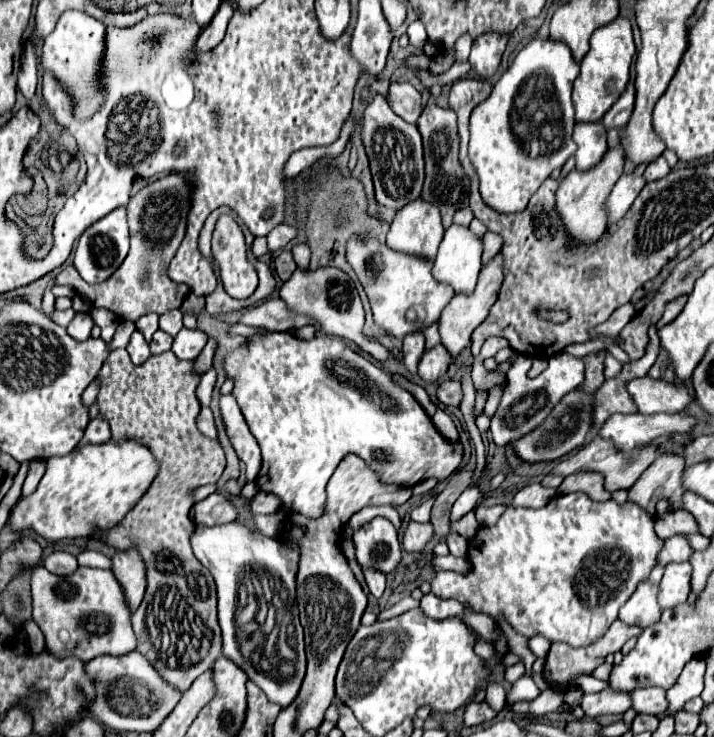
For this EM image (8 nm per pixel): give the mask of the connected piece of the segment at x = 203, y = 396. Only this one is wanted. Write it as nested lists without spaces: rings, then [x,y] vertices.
[[[210,368],[210,370],[202,376],[202,380],[200,380],[200,384],[198,384],[198,390],[196,390],[198,400],[200,400],[202,406],[210,406],[212,392],[214,392],[214,384],[216,384],[216,370]]]

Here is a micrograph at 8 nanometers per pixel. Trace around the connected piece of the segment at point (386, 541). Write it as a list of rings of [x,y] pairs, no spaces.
[[[376,516],[360,530],[350,534],[356,546],[356,558],[360,566],[378,568],[390,574],[400,564],[400,542],[396,528],[390,520]]]

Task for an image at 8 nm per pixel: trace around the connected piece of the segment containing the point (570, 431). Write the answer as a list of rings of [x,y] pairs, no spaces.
[[[570,392],[566,394],[558,406],[550,412],[550,416],[530,434],[522,436],[518,442],[512,442],[516,454],[524,462],[542,462],[542,460],[558,460],[564,454],[572,452],[574,448],[580,448],[586,442],[586,434],[590,430],[590,412],[592,412],[592,394],[582,392]]]

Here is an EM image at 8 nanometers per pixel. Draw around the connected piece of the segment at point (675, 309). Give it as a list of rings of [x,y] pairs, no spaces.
[[[678,296],[678,298],[674,298],[674,302],[670,300],[668,304],[666,304],[665,311],[663,313],[662,318],[656,324],[657,330],[662,328],[662,326],[670,323],[678,314],[682,311],[684,304],[687,301],[687,296]]]

